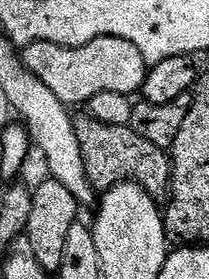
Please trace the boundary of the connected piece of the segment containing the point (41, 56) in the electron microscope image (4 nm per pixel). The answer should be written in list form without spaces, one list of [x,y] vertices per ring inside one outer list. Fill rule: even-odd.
[[[100,36],[78,48],[64,48],[55,42],[37,40],[34,44],[24,45],[21,61],[66,106],[88,105],[95,94],[123,94],[132,97],[140,93],[147,71],[143,54],[139,54],[139,46],[114,36]]]

